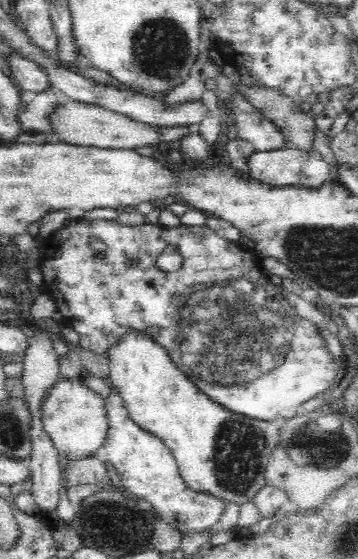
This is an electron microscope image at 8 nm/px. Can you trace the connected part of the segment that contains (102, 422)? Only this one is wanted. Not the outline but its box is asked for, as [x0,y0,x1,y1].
[44,378,109,461]

